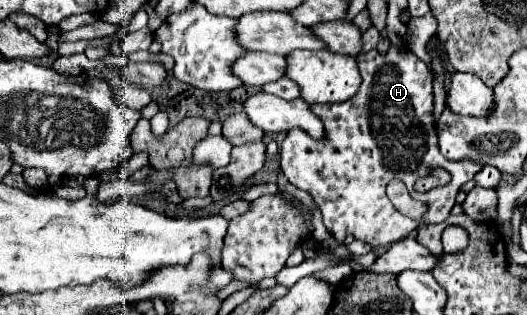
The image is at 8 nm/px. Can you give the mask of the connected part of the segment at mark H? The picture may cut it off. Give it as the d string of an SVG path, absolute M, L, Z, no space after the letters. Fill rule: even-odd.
M389 47L387 55L379 55L377 51L367 51L361 57L357 57L359 69L361 69L361 89L357 97L345 101L345 103L329 103L329 105L313 105L313 113L325 121L325 131L329 133L329 141L313 141L307 133L301 133L299 129L293 129L293 133L287 133L283 145L281 145L281 171L285 173L287 181L295 185L297 189L307 191L315 205L323 213L325 227L333 233L333 237L343 243L345 235L353 235L369 243L373 248L387 247L389 243L405 239L411 231L415 231L421 223L441 223L449 217L457 191L471 181L485 163L481 161L449 161L441 155L437 147L437 129L433 119L433 75L427 69L427 65L415 57L411 51L399 53L395 47ZM443 167L451 173L451 183L433 189L429 193L423 193L423 203L429 205L423 219L409 219L401 215L393 203L385 195L385 187L389 181L399 179L413 187L415 179L425 177L429 169Z

